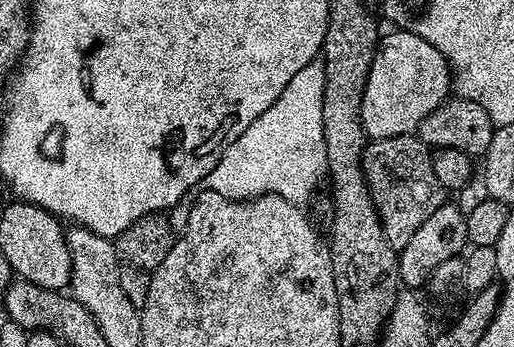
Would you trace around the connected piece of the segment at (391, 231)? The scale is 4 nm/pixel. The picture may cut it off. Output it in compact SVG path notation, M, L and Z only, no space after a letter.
M417 133L367 141L366 150L362 153L362 171L378 209L384 236L399 252L406 247L408 240L412 240L412 232L416 232L420 224L424 224L424 220L428 220L428 216L447 201L447 191L442 189L440 180L436 180L431 147Z

